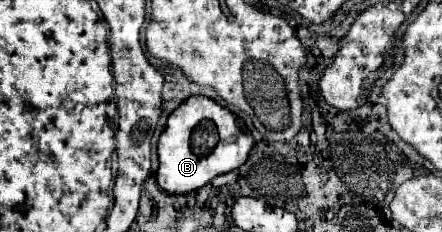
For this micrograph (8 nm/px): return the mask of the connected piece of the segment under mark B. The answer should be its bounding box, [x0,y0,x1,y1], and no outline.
[156,96,254,194]

